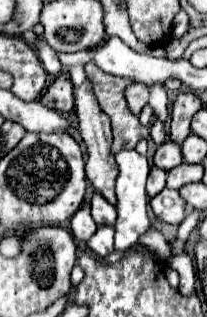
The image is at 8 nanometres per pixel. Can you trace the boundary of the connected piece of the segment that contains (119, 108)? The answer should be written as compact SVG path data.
M94 62L86 64L86 74L94 84L94 94L98 96L98 102L102 110L112 120L112 154L118 150L132 150L140 138L148 136L148 126L142 126L138 116L130 112L128 102L124 98L124 90L134 82L130 78L118 78L110 76L94 66Z

